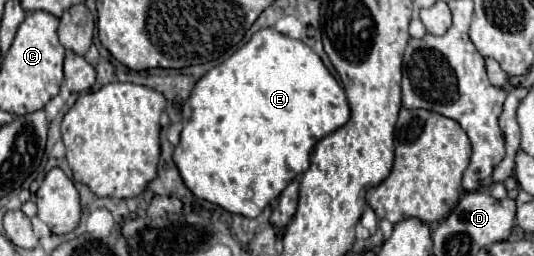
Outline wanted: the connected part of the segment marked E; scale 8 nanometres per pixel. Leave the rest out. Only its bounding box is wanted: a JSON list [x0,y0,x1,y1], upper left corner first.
[173,28,349,218]

